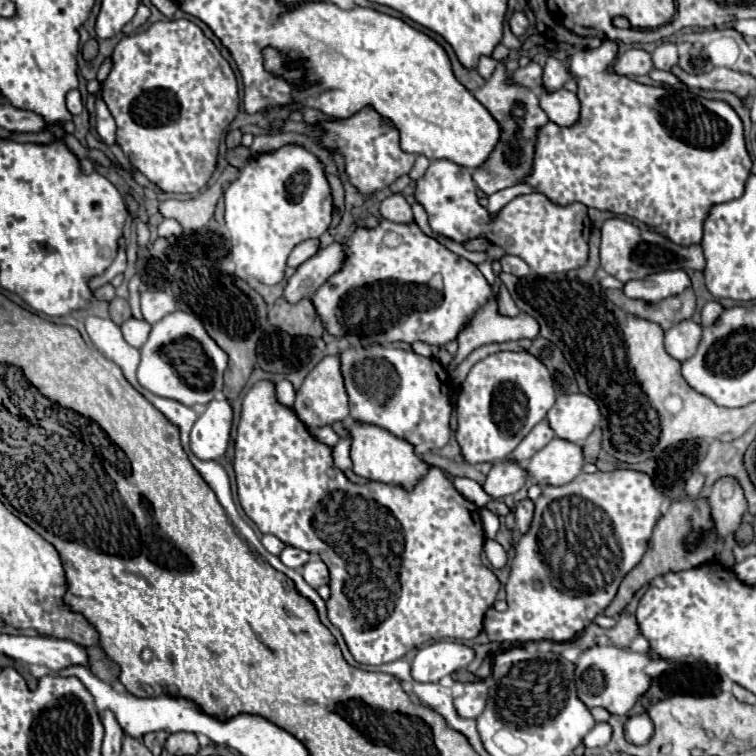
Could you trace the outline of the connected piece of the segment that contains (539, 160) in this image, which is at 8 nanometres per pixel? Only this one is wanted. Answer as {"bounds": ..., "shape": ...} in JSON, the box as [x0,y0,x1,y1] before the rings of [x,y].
{"bounds":[525,39,751,243],"shape":[[[605,39],[597,49],[581,49],[571,55],[569,69],[577,79],[577,97],[581,101],[579,121],[571,127],[559,127],[549,121],[537,131],[533,169],[525,177],[525,183],[555,205],[579,201],[587,207],[635,217],[675,243],[701,243],[703,219],[709,207],[741,197],[751,173],[743,123],[729,103],[701,97],[689,87],[665,89],[663,85],[641,85],[613,73],[611,67],[617,51],[617,43]]]}

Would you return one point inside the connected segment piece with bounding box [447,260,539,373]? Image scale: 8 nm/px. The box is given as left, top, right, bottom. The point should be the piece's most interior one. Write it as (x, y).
(487, 326)

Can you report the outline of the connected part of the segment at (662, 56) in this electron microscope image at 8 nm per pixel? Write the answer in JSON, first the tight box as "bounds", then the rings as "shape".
{"bounds":[653,43,677,71],"shape":[[[661,43],[653,51],[653,63],[657,69],[671,71],[673,65],[677,65],[677,45],[675,43]]]}

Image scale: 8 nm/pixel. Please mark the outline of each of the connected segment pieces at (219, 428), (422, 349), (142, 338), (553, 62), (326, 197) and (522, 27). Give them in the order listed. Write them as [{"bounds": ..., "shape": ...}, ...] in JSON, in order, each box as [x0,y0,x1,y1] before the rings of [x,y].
[{"bounds":[191,399,233,459],"shape":[[[213,399],[191,429],[191,451],[199,459],[221,459],[229,445],[233,409],[227,399]]]},{"bounds":[411,341,437,357],"shape":[[[413,341],[411,343],[411,349],[415,351],[415,353],[419,353],[419,355],[425,355],[425,357],[437,357],[437,347],[433,347],[433,345],[429,345],[429,343],[423,343],[423,341]]]},{"bounds":[121,317,151,349],"shape":[[[131,317],[131,319],[127,319],[127,321],[121,323],[121,331],[123,331],[125,341],[127,341],[129,345],[133,345],[133,347],[139,349],[139,347],[147,341],[149,331],[151,331],[151,325],[149,325],[145,319],[135,319],[135,317]]]},{"bounds":[543,57,569,91],"shape":[[[549,57],[547,63],[545,63],[545,69],[543,69],[543,87],[547,91],[557,91],[563,87],[563,83],[569,79],[569,71],[567,67],[555,59],[555,57]]]},{"bounds":[225,145,333,285],"shape":[[[285,145],[277,151],[255,155],[243,169],[237,181],[225,191],[225,225],[231,237],[231,259],[237,277],[259,281],[263,285],[277,285],[285,281],[287,257],[295,245],[311,237],[321,237],[331,225],[333,199],[319,159],[297,145]]]},{"bounds":[509,11,529,37],"shape":[[[515,11],[515,13],[511,15],[511,19],[509,19],[509,27],[511,27],[511,31],[513,31],[517,37],[521,37],[521,35],[527,31],[527,25],[529,25],[529,21],[527,21],[525,13],[521,13],[521,11]]]}]

